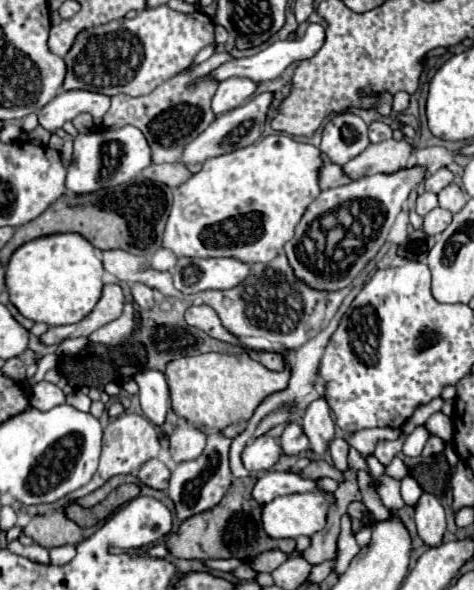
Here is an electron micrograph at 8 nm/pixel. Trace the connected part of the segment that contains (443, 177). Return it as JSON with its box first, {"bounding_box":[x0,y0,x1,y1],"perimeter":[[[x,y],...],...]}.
{"bounding_box":[425,168,453,192],"perimeter":[[[439,168],[433,176],[429,176],[425,180],[425,190],[429,192],[441,192],[445,186],[449,186],[453,182],[453,174],[447,170],[447,168]]]}

